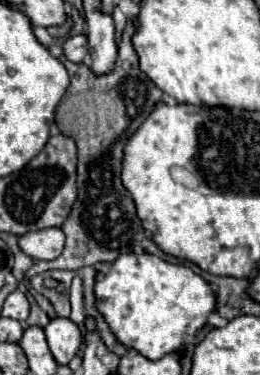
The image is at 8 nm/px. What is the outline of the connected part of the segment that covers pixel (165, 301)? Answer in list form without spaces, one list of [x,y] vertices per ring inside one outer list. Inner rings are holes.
[[[119,255],[111,271],[105,273],[101,279],[95,281],[95,299],[97,299],[97,309],[105,317],[109,329],[117,337],[119,343],[123,343],[129,349],[139,351],[147,359],[161,359],[165,353],[173,353],[183,345],[183,337],[189,327],[189,335],[195,335],[207,321],[207,315],[215,309],[215,299],[213,299],[213,289],[209,283],[193,273],[189,267],[179,265],[179,263],[167,263],[159,259],[157,255]]]

